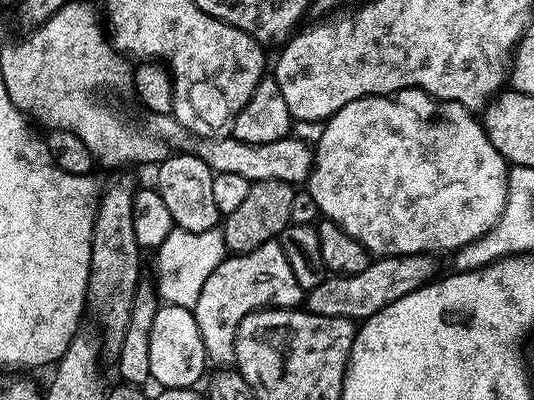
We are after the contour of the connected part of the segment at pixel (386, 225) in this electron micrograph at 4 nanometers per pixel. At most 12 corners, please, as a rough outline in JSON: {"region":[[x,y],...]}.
{"region":[[462,104],[324,121],[307,190],[374,257],[453,254],[510,165]]}

